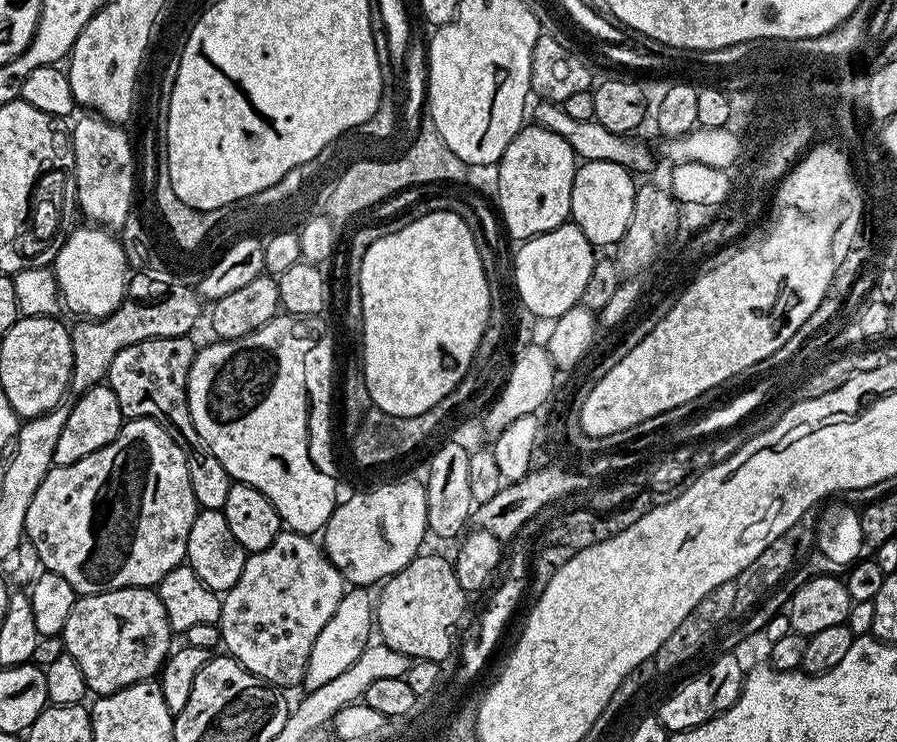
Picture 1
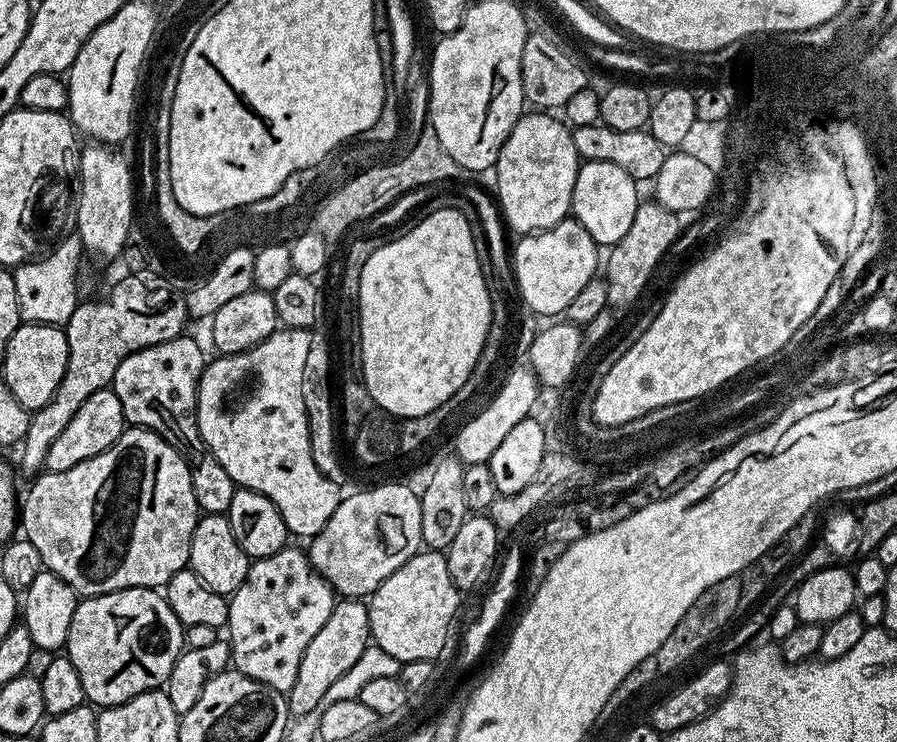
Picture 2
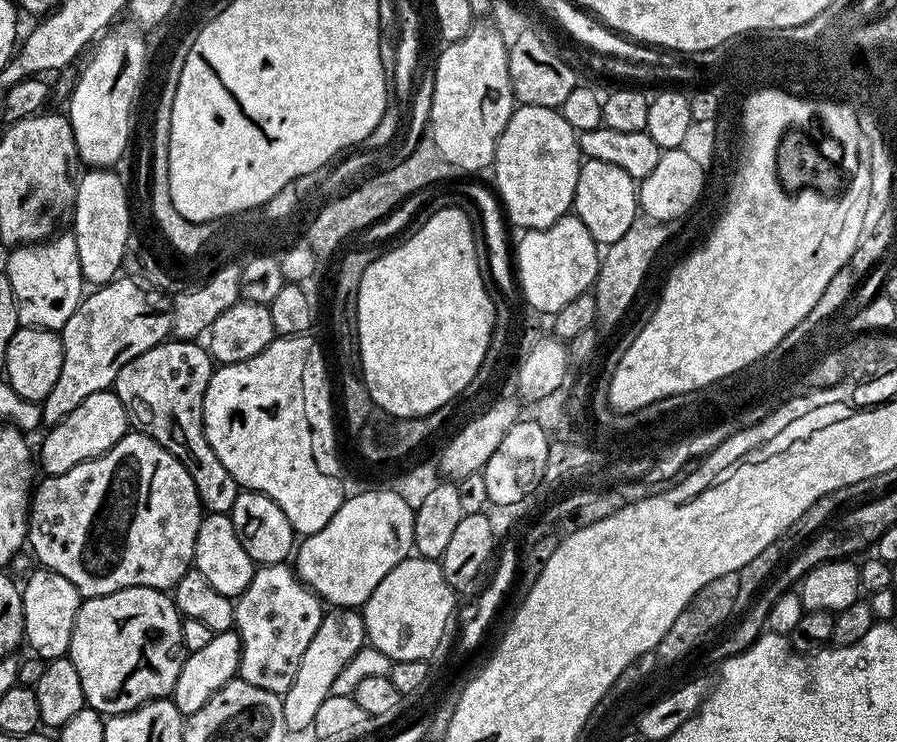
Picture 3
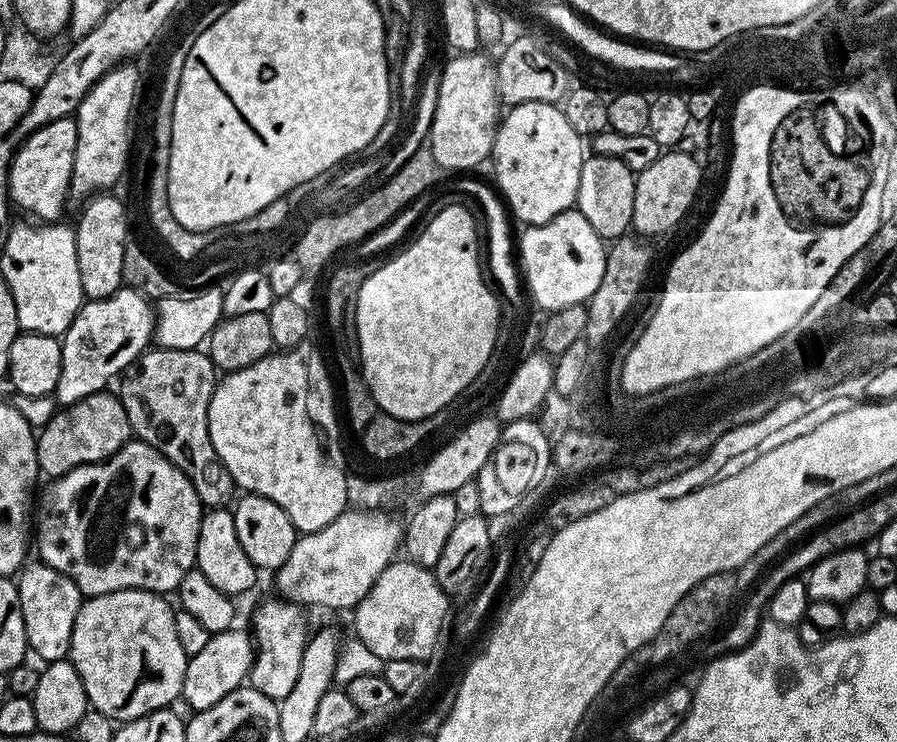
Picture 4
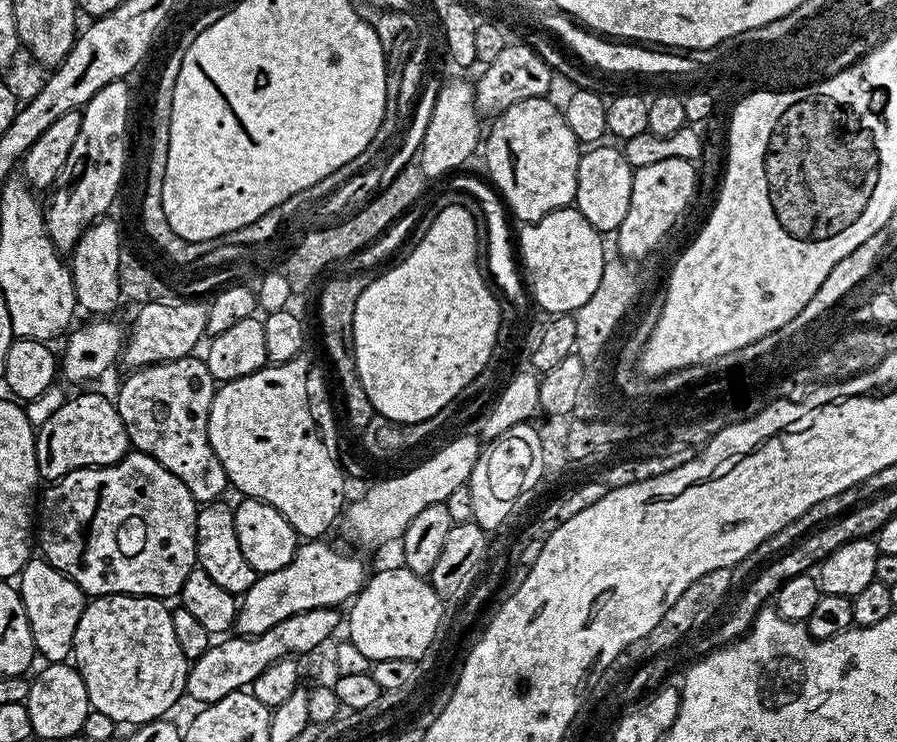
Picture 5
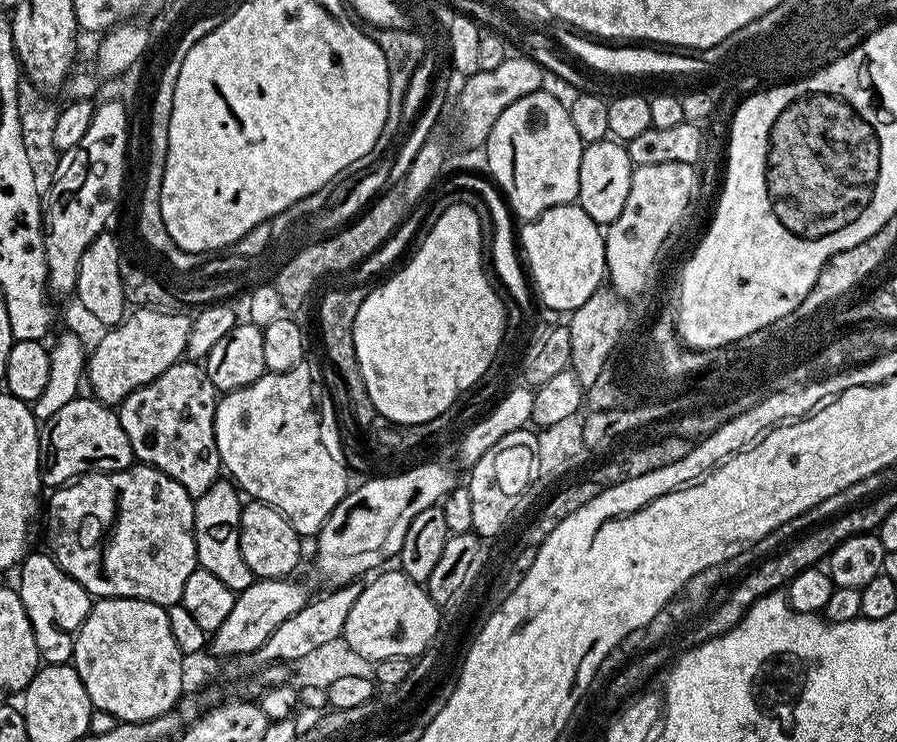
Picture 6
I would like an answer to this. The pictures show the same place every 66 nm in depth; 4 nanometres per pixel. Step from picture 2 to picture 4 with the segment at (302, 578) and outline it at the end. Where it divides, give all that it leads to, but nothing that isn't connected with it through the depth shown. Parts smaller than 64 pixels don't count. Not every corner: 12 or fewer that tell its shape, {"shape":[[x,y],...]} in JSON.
{"shape":[[283,598],[262,603],[247,683],[286,698],[298,679],[310,629]]}

